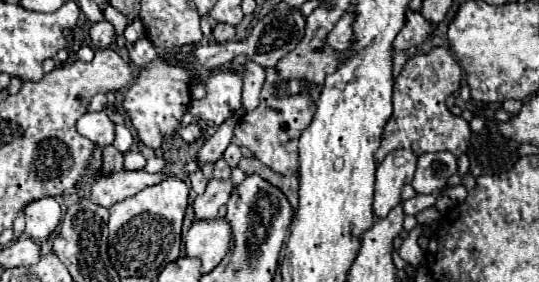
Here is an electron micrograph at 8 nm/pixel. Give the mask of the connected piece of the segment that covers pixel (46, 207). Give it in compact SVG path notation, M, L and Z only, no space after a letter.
M43 197L25 207L25 219L25 233L35 241L43 241L61 221L61 205L53 197Z

